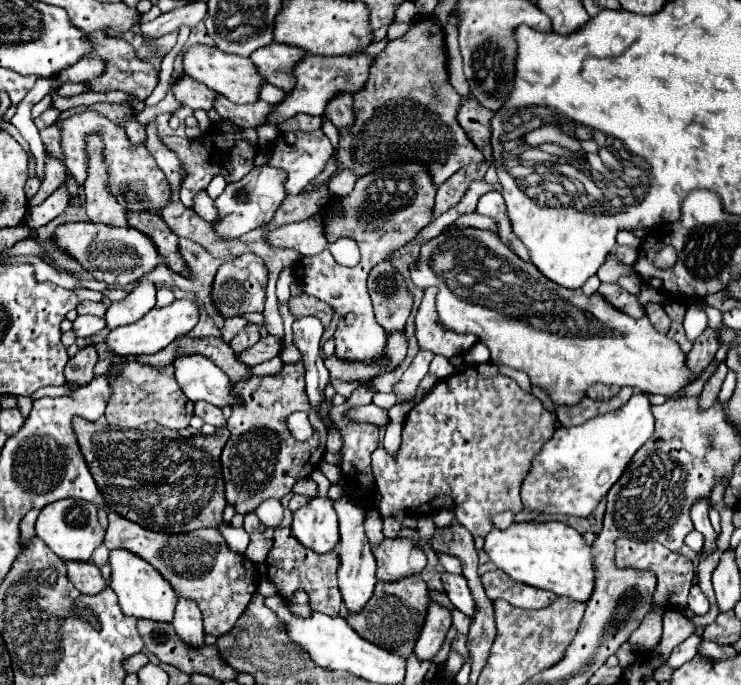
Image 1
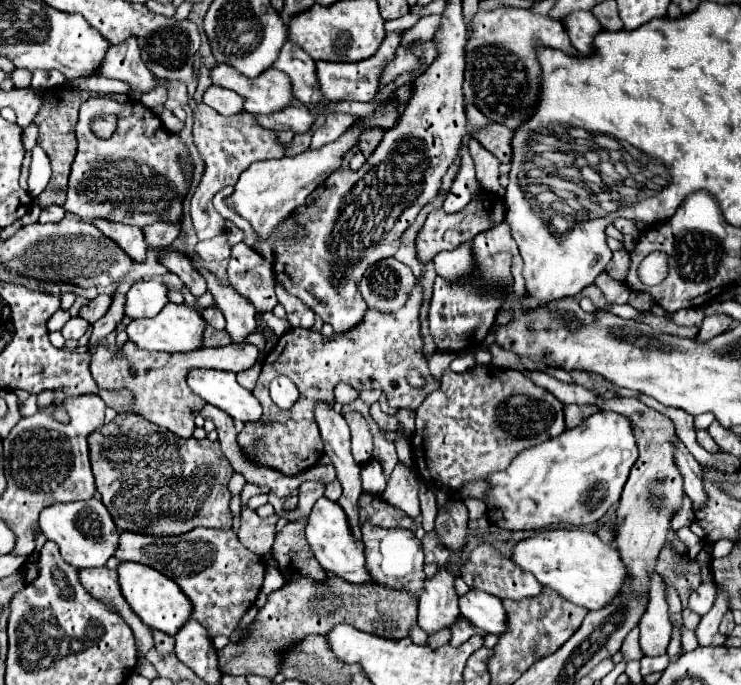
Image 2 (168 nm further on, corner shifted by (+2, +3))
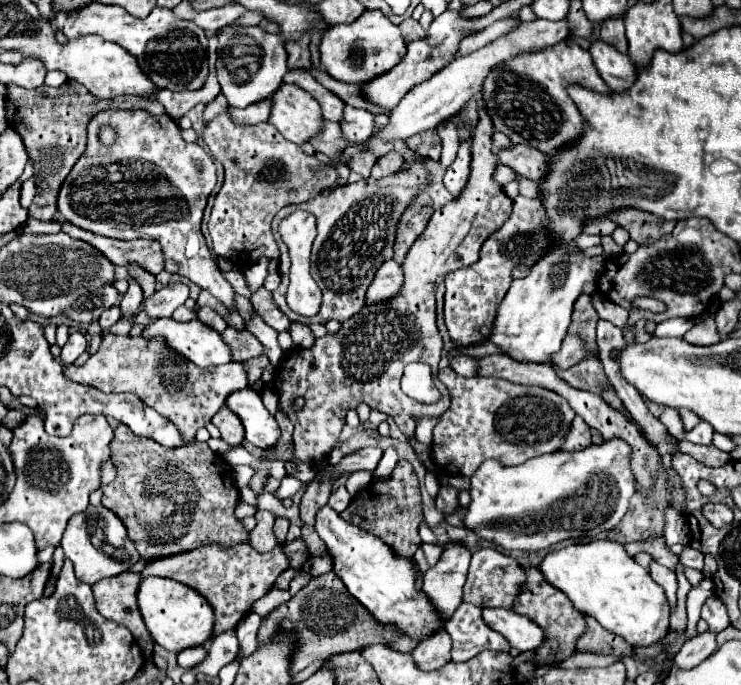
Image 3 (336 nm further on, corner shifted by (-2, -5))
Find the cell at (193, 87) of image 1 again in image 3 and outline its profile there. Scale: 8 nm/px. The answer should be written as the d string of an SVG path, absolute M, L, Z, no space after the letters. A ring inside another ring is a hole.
M270 99L252 103L250 107L244 107L244 109L228 107L226 113L228 113L230 119L234 119L234 123L238 123L238 125L256 125L256 123L268 119L268 115L270 115Z

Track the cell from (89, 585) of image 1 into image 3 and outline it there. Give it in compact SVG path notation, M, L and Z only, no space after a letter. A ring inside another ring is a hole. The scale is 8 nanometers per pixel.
M126 571L122 575L94 583L92 591L94 591L98 613L114 623L122 623L124 627L128 627L134 639L144 643L142 645L144 655L152 657L154 641L146 631L146 625L136 605L136 591L138 591L140 579L142 579L140 575Z

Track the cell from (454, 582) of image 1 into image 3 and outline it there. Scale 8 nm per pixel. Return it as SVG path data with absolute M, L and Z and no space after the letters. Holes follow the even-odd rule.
M484 607L482 619L490 629L504 635L508 643L518 651L534 651L544 639L542 629L536 623L510 609Z

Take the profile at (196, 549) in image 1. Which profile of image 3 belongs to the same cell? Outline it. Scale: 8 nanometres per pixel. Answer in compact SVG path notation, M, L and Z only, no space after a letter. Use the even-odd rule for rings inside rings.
M218 543L196 547L194 551L184 551L182 555L168 555L168 559L154 559L154 563L146 563L142 575L168 577L178 583L184 583L198 591L214 609L214 631L212 637L234 629L252 609L252 605L264 597L276 577L288 567L288 559L282 547L276 547L270 553L258 553L248 543L238 543L234 547L222 547Z

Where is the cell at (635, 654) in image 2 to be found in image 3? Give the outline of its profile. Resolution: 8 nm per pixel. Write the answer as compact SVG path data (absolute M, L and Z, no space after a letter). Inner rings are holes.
M610 539L592 543L576 543L550 551L538 565L550 585L570 597L574 609L594 617L604 629L624 637L634 649L654 645L666 637L670 625L670 607L660 585L640 567L624 547Z

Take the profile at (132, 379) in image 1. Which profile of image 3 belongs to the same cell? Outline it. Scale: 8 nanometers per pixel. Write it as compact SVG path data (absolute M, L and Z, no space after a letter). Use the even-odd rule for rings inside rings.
M106 335L100 349L82 367L66 365L64 375L76 383L92 385L104 393L136 393L146 405L150 405L162 417L170 419L186 443L196 441L196 431L210 423L212 415L218 413L224 399L232 391L248 387L248 373L244 371L242 363L200 369L182 355L170 351L162 339L116 335Z

